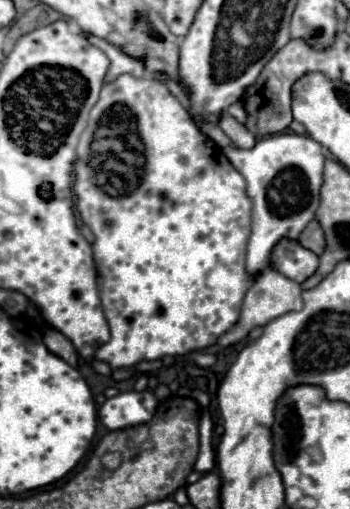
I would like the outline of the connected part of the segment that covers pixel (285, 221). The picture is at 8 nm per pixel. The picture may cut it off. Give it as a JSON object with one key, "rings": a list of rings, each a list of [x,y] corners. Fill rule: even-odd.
{"rings":[[[278,133],[258,139],[254,149],[224,147],[222,153],[234,169],[246,179],[246,193],[252,199],[252,235],[248,241],[246,269],[258,275],[270,265],[270,251],[282,237],[296,239],[300,231],[314,219],[320,203],[324,155],[322,145],[308,135]]]}

